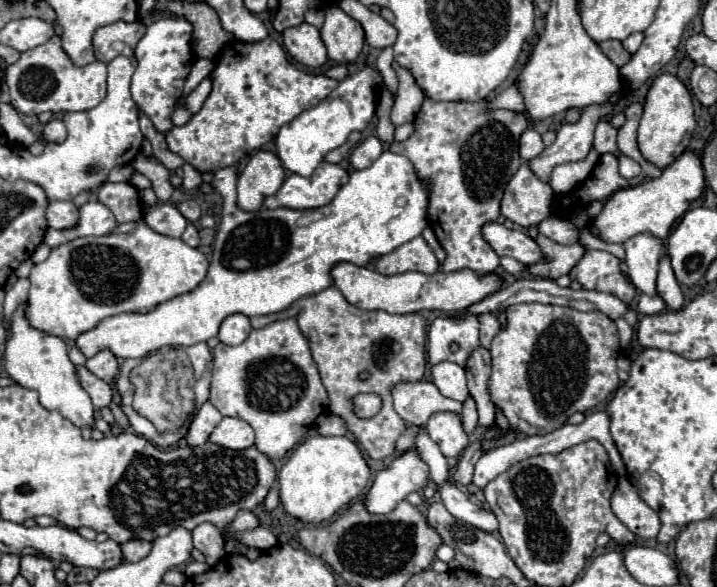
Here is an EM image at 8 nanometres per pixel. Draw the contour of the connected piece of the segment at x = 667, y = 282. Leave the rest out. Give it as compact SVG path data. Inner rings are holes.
M662 254L662 258L660 258L656 290L658 290L658 296L668 304L668 308L672 308L672 310L682 308L684 294L682 294L682 288L680 288L676 276L674 276L674 270L672 270L668 254Z

